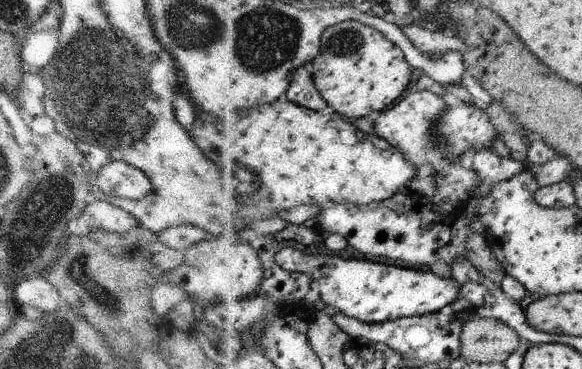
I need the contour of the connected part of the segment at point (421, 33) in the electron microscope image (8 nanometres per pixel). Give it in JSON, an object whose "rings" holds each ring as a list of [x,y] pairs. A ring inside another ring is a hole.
{"rings":[[[418,24],[402,27],[402,30],[408,35],[408,39],[414,43],[414,46],[428,56],[444,54],[451,49],[457,49],[465,54],[467,50],[467,46],[459,37],[445,34],[442,31],[425,29]]]}

